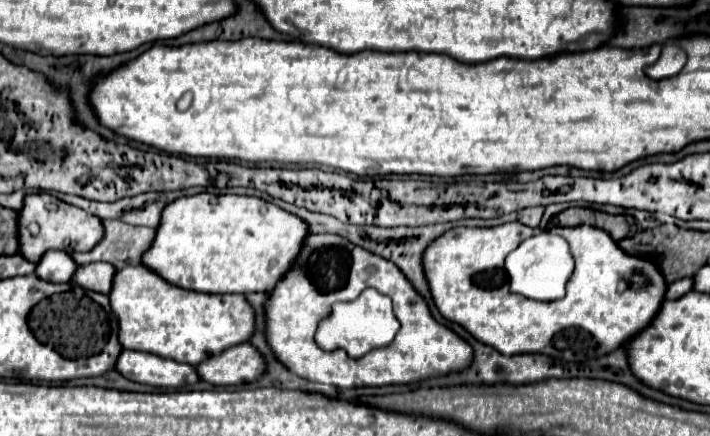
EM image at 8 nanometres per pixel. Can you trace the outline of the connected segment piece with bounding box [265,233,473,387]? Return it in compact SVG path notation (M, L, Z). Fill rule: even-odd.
M323 233L323 235L311 235L311 239L307 239L307 243L299 255L299 263L295 263L295 271L291 271L291 275L287 275L287 279L283 279L283 283L275 291L271 291L265 317L267 317L267 341L269 341L271 349L275 351L277 359L283 365L287 365L287 369L299 373L299 377L315 381L315 383L327 383L327 385L337 385L337 387L409 385L409 383L425 381L427 377L431 379L431 377L465 371L473 363L471 345L463 337L459 337L455 331L451 331L449 327L445 327L433 319L433 315L427 307L427 301L415 291L411 281L403 275L403 271L399 271L399 267L395 267L395 263L391 263L371 251L363 251L361 247L355 247L347 239L339 239L337 235ZM369 287L391 297L391 301L393 301L395 317L401 323L399 335L393 339L393 343L387 347L381 347L379 351L369 351L367 355L363 355L359 359L351 359L343 349L333 349L333 351L321 349L313 337L317 333L319 323L331 315L333 303L353 301L359 297L361 291L365 291Z

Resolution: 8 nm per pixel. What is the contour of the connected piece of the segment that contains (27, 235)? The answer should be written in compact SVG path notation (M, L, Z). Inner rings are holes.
M35 193L25 197L25 205L19 211L19 239L21 255L39 263L41 257L51 249L61 249L67 253L91 251L105 237L103 221L79 207L67 205L49 193Z

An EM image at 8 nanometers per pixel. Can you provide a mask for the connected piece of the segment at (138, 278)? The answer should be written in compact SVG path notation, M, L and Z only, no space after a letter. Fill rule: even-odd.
M145 265L125 267L117 271L109 299L111 309L115 311L115 315L119 315L119 337L123 339L125 349L155 353L159 357L167 357L179 363L199 365L213 355L221 355L229 347L249 341L255 333L255 309L251 307L245 295L211 295L179 289L177 285L171 285L169 281L161 279L155 271Z

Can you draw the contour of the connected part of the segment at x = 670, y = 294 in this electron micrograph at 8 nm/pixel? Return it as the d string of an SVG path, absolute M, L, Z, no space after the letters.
M679 279L667 289L667 299L679 299L689 291L693 291L693 279Z

